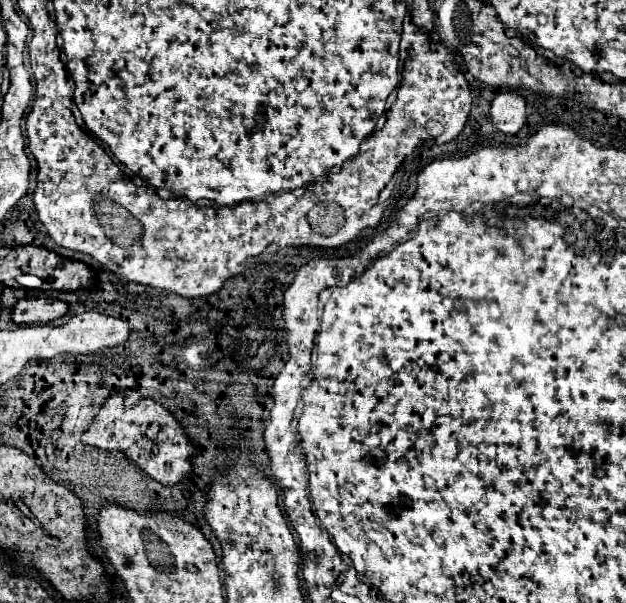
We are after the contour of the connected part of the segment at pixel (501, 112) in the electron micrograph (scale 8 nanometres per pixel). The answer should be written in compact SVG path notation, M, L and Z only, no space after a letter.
M502 91L492 101L492 123L504 135L516 135L526 121L526 99L514 91Z

